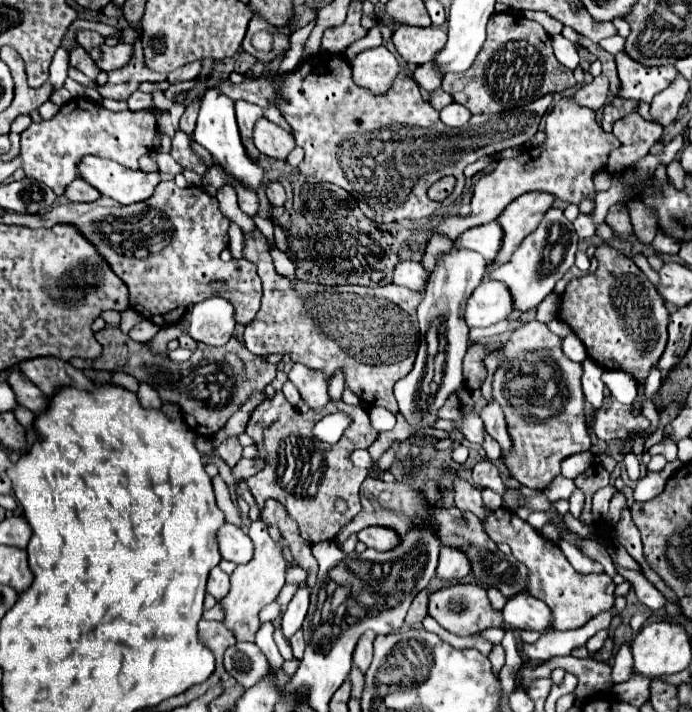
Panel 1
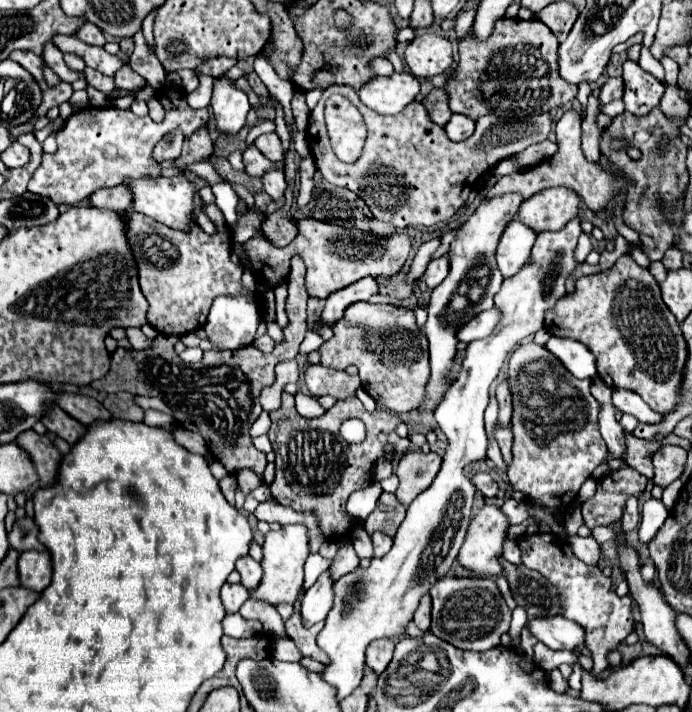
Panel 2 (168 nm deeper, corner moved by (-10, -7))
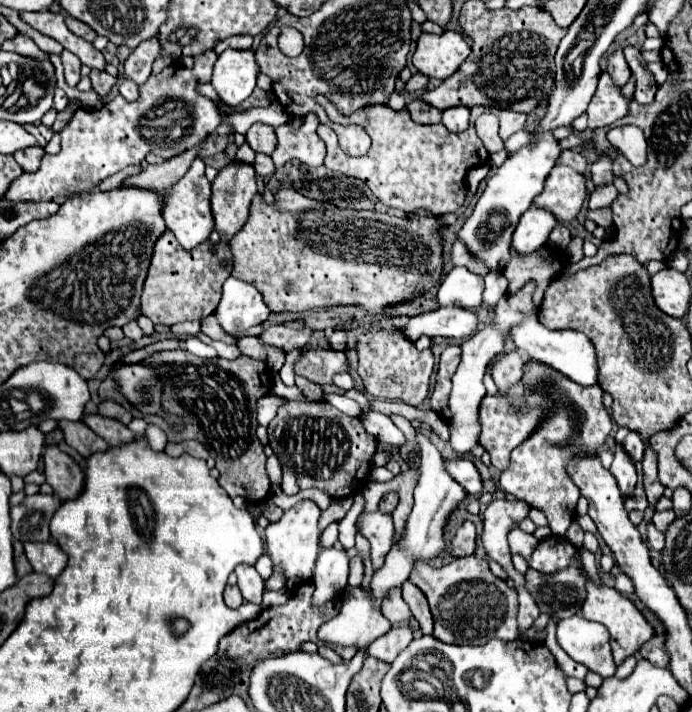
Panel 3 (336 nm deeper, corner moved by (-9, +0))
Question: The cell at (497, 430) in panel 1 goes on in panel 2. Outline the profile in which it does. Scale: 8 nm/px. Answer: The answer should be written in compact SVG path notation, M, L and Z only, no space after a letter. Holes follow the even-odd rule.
M504 380L498 388L496 388L496 398L500 402L500 416L498 420L502 424L510 424L510 418L512 418L512 394L510 394L510 386L508 386L508 380Z

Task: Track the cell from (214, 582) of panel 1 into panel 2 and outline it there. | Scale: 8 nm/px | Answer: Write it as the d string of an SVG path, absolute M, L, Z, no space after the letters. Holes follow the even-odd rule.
M224 584L222 586L222 602L228 614L234 614L240 610L240 606L248 600L248 592L242 584Z

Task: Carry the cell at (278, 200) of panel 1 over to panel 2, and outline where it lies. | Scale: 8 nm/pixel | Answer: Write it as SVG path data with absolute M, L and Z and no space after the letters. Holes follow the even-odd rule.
M268 168L262 176L262 184L264 184L264 190L274 198L282 198L284 196L284 190L286 190L286 180L284 180L284 170L282 168Z

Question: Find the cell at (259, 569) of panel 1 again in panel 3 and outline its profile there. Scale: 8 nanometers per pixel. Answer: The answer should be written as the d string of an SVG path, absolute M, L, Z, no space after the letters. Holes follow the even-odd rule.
M299 501L295 507L283 513L283 517L277 523L269 523L265 529L265 545L267 553L273 561L273 571L279 571L285 575L285 579L297 577L299 581L307 581L313 575L315 559L319 555L319 507L313 501Z

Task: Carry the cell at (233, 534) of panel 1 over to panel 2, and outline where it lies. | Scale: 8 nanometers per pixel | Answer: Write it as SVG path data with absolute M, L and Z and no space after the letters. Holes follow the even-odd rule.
M244 556L244 558L240 558L236 562L236 570L240 574L240 584L248 592L252 592L252 590L258 588L260 580L262 580L262 566L256 560L252 560L250 556Z

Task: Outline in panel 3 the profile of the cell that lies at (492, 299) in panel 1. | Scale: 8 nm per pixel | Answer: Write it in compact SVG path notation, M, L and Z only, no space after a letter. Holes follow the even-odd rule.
M445 307L425 315L411 317L411 321L403 327L403 333L411 341L417 341L423 333L429 337L447 337L463 341L477 331L477 325L479 325L477 313L459 307Z

